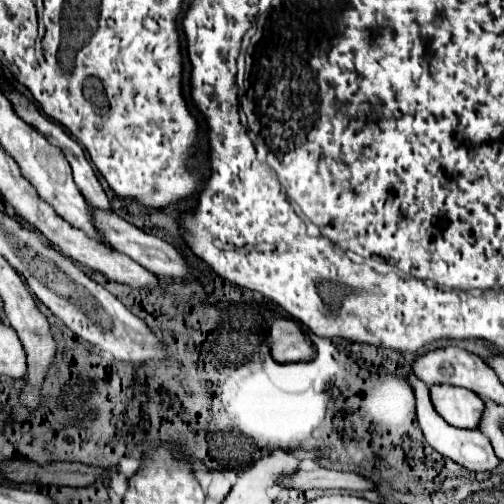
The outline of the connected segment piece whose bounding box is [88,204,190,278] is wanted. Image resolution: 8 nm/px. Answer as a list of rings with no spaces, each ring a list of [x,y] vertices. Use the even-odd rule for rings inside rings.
[[[92,204],[90,206],[90,212],[92,212],[92,218],[94,218],[94,224],[96,224],[96,230],[104,236],[104,240],[118,252],[130,256],[134,262],[138,262],[140,266],[144,266],[146,270],[154,272],[154,274],[162,274],[162,276],[170,276],[170,278],[184,278],[190,274],[188,266],[186,266],[186,260],[182,258],[182,254],[168,242],[152,236],[152,234],[146,234],[142,230],[138,230],[136,226],[128,224],[126,220],[122,220],[120,216],[116,216],[114,212],[108,212],[108,210],[100,210],[100,208],[94,208]]]

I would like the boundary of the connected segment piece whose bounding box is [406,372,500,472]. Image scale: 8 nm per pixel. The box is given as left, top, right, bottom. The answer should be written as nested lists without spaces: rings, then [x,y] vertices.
[[[408,372],[406,376],[406,382],[408,386],[414,390],[414,396],[416,396],[416,414],[418,414],[418,422],[420,422],[420,428],[428,440],[428,444],[438,450],[440,454],[446,454],[448,458],[452,458],[454,462],[458,462],[460,466],[476,472],[476,470],[492,470],[498,466],[498,458],[492,450],[492,444],[488,442],[488,438],[484,438],[484,434],[480,434],[478,430],[462,430],[462,428],[456,428],[456,426],[450,426],[448,422],[444,422],[444,418],[440,418],[430,402],[430,392],[428,392],[428,386],[414,374],[414,372]]]

